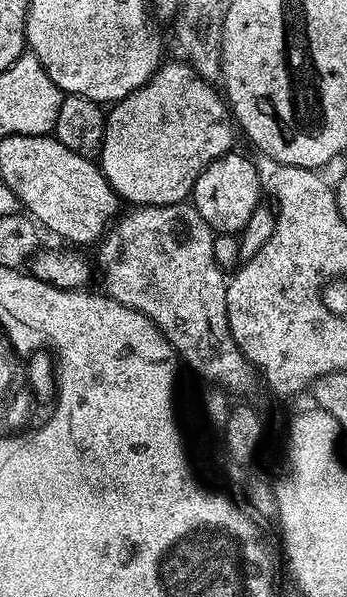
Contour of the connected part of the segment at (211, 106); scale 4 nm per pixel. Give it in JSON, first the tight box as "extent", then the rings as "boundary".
{"extent":[99,61,235,207],"boundary":[[[166,61],[137,90],[131,91],[120,102],[112,103],[105,119],[99,165],[118,199],[125,201],[126,198],[133,202],[129,204],[134,207],[184,203],[192,195],[197,177],[215,159],[222,158],[234,149],[235,122],[226,99],[210,79],[201,78],[188,62],[176,61]]]}

